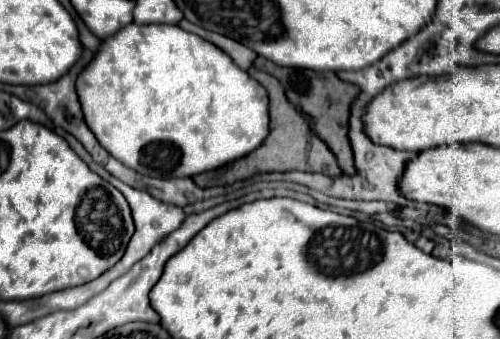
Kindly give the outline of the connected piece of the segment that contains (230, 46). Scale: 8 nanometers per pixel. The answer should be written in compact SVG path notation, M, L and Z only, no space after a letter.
M180 20L178 26L184 28L186 32L198 34L200 38L216 44L220 50L224 50L224 52L232 58L232 62L234 62L236 66L240 66L240 68L244 68L244 70L248 70L248 68L252 66L254 58L256 58L256 54L254 54L250 48L244 48L242 44L236 44L236 40L230 40L230 38L220 36L220 34L216 34L216 32L208 32L208 30L204 30L204 28L196 26L196 24L190 24L188 20Z

